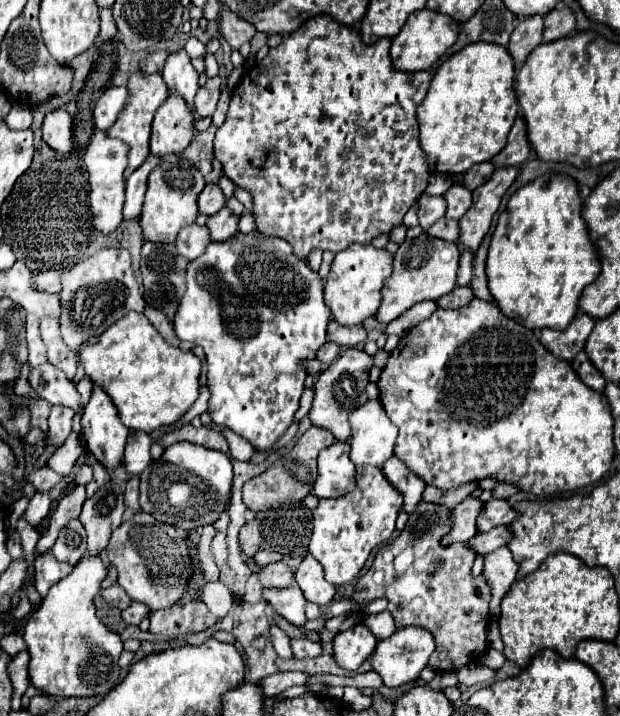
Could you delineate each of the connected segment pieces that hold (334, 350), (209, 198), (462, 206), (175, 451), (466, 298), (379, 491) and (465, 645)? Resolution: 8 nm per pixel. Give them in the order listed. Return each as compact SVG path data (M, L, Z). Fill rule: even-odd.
M325 343L325 345L317 351L317 359L319 359L321 363L329 365L331 361L335 361L335 357L339 355L339 351L341 351L341 347L339 347L337 343Z
M205 185L205 189L197 197L197 207L201 215L213 215L221 207L225 207L225 195L221 193L219 185Z
M453 185L443 197L447 201L447 213L445 213L447 219L461 219L461 215L465 215L473 203L471 191L463 185Z
M175 443L165 451L161 460L199 475L213 487L217 495L217 509L211 511L211 515L207 515L207 523L213 523L219 517L219 513L225 511L225 497L229 495L233 483L231 459L225 453L209 451L207 447L197 447L193 443Z
M455 287L451 293L437 299L437 307L463 307L473 299L473 291L469 287Z
M371 465L357 467L355 481L357 481L357 487L351 493L345 493L339 499L319 499L319 505L313 509L313 535L309 541L309 553L323 565L325 579L333 585L351 583L359 575L369 553L393 535L397 513L403 507L401 493L385 479L379 467L371 467Z
M419 503L401 535L379 549L371 571L358 580L358 591L351 595L359 607L379 597L387 599L397 629L415 625L431 631L435 651L429 667L435 671L457 671L463 665L479 661L487 651L489 585L485 579L483 585L475 585L475 577L471 575L475 555L465 543L441 545L441 539L449 533L449 515L451 511L445 507ZM373 573L377 573L375 579Z

